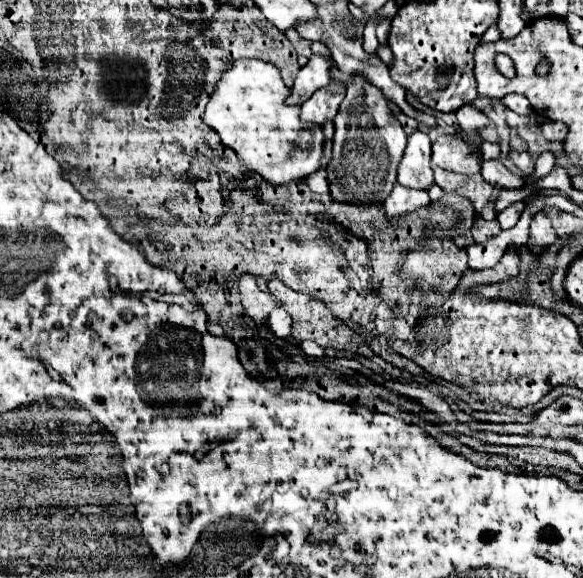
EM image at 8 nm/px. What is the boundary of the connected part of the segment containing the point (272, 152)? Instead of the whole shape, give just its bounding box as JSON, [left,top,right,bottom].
[203,58,325,186]

